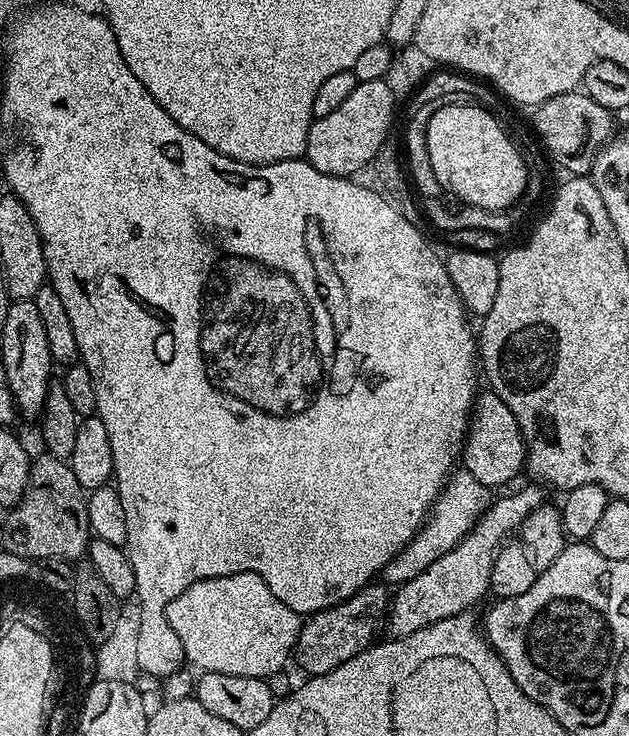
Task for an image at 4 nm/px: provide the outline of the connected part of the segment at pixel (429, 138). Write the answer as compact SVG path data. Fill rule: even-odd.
M472 103L442 106L430 118L428 128L424 131L426 146L430 150L430 166L434 166L434 174L445 193L453 192L457 196L456 200L465 204L503 212L525 195L528 167L524 164L521 149L517 148L515 139L510 134L508 137L507 130L486 109L488 108Z

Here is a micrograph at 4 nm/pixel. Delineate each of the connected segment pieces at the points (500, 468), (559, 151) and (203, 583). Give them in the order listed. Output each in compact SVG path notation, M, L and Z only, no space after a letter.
M490 390L479 393L478 403L474 408L466 433L466 439L462 445L462 468L470 473L482 486L489 490L496 490L503 484L508 484L519 472L526 468L526 441L510 406L498 398Z
M582 90L558 94L546 102L535 105L532 124L539 143L552 155L562 167L576 178L584 178L591 173L592 160L597 152L612 139L613 113L607 112L594 98Z
M235 572L232 575L222 575L218 578L204 579L192 583L182 594L174 598L174 601L167 604L165 612L168 623L172 625L172 629L174 629L180 641L182 641L186 660L190 664L192 662L197 667L195 669L203 672L236 674L239 677L258 677L260 679L272 678L272 675L278 673L283 668L287 660L289 663L295 651L298 634L300 633L304 621L301 613L290 610L290 608L270 590L265 580L262 579L260 575L256 575L253 572Z

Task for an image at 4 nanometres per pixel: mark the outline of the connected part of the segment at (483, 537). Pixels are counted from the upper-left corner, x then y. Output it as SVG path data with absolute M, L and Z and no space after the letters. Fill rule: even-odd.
M528 482L525 488L520 488L517 492L512 492L509 496L504 496L501 500L493 499L488 507L484 509L482 515L472 529L464 535L460 541L454 545L449 552L444 552L434 562L430 562L430 566L426 566L426 570L419 572L412 580L403 581L399 585L400 588L391 597L388 614L386 617L386 632L392 638L401 636L409 636L418 630L428 628L434 622L442 622L451 616L457 616L463 612L475 609L475 604L490 592L490 570L494 566L494 558L496 557L496 549L509 539L508 536L512 531L514 533L521 527L521 524L527 518L531 511L536 507L543 505L545 489L537 486L535 483Z

